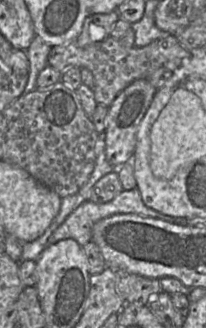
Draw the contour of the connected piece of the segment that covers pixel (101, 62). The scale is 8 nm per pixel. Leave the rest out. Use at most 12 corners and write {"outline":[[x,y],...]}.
{"outline":[[175,35],[52,47],[48,65],[90,70],[109,107],[137,79],[161,88],[190,55]]}

